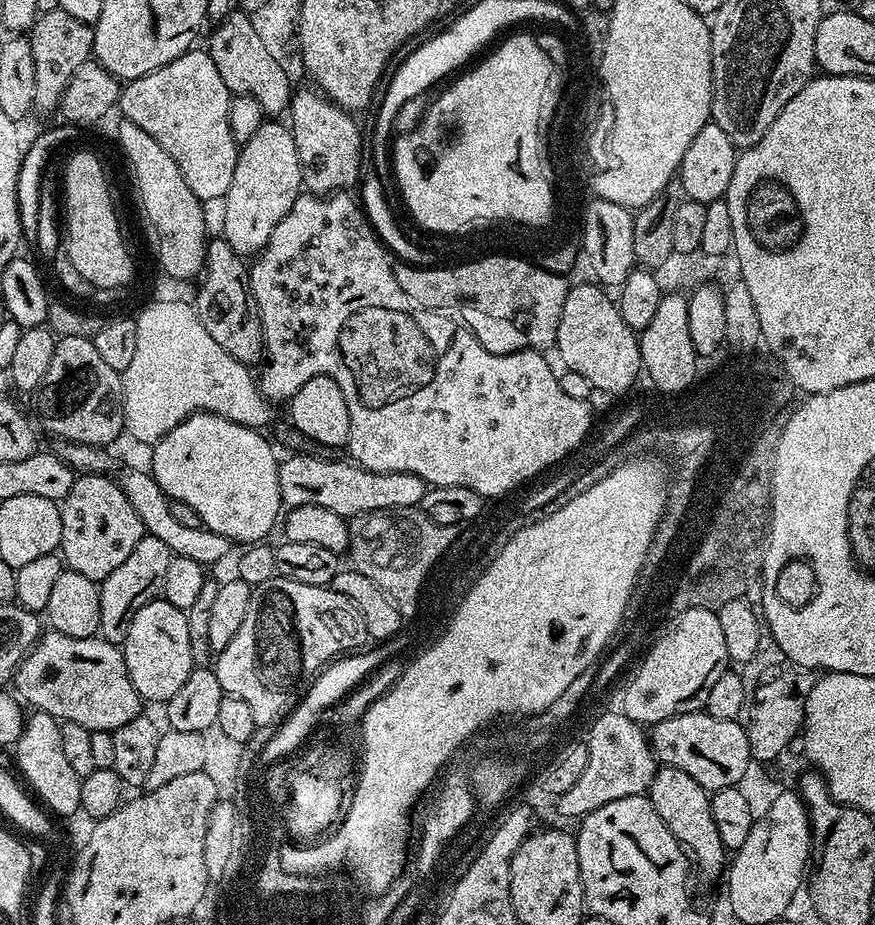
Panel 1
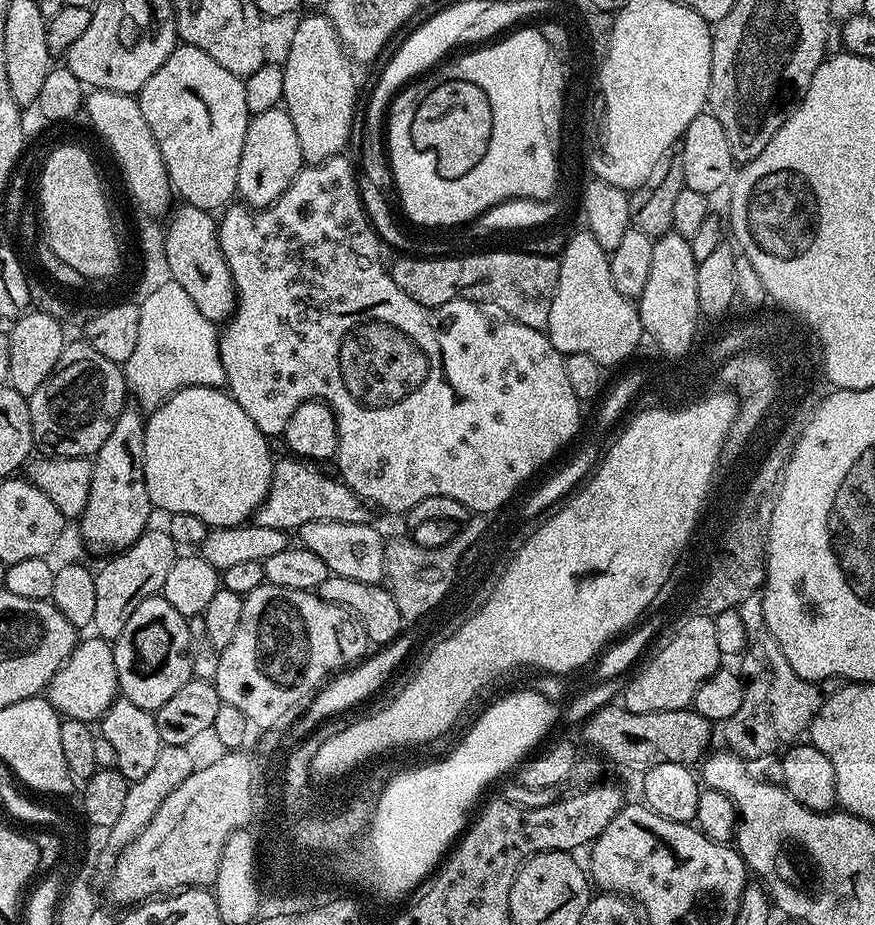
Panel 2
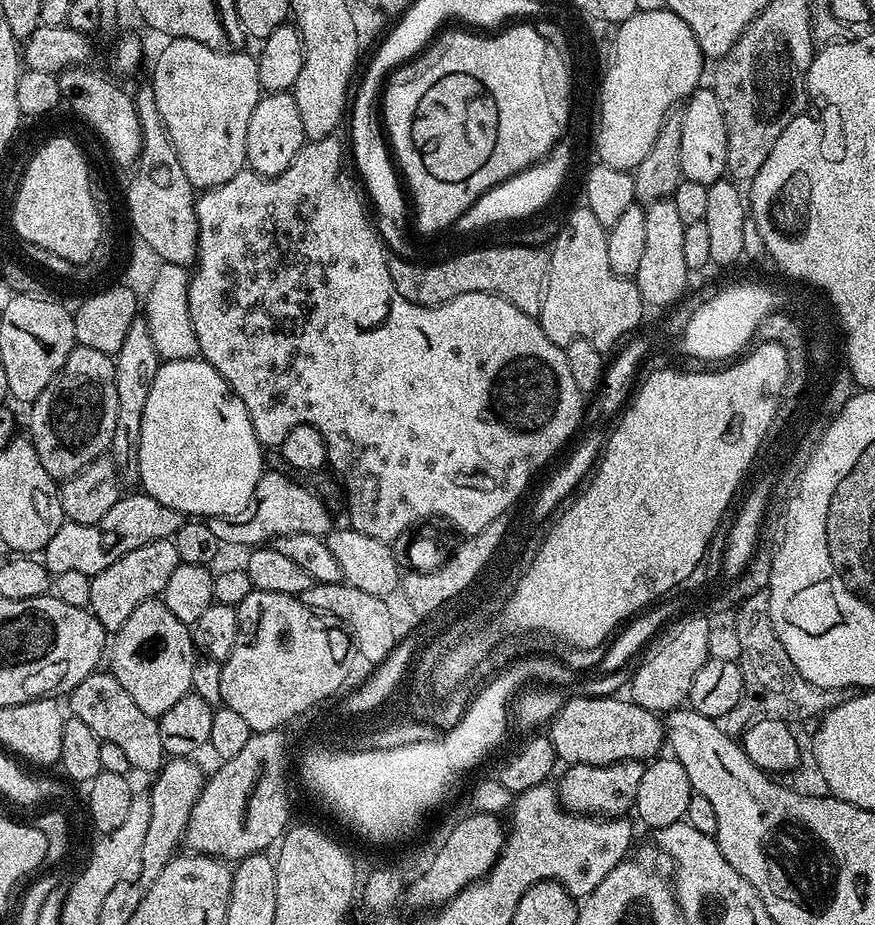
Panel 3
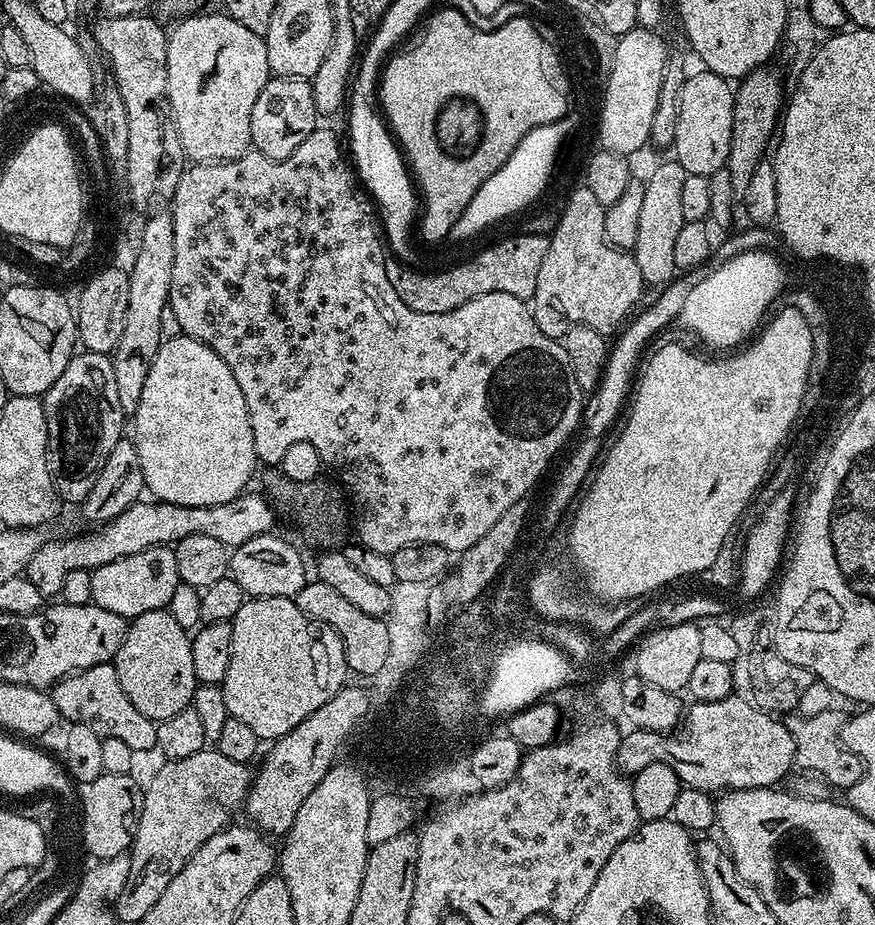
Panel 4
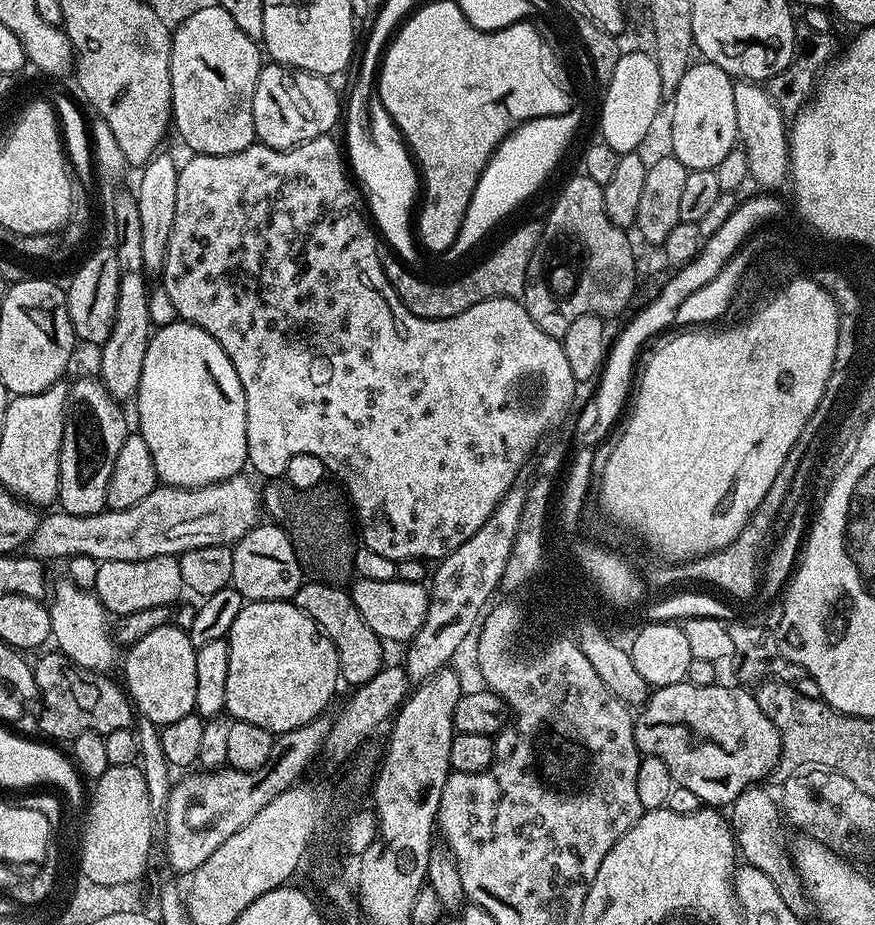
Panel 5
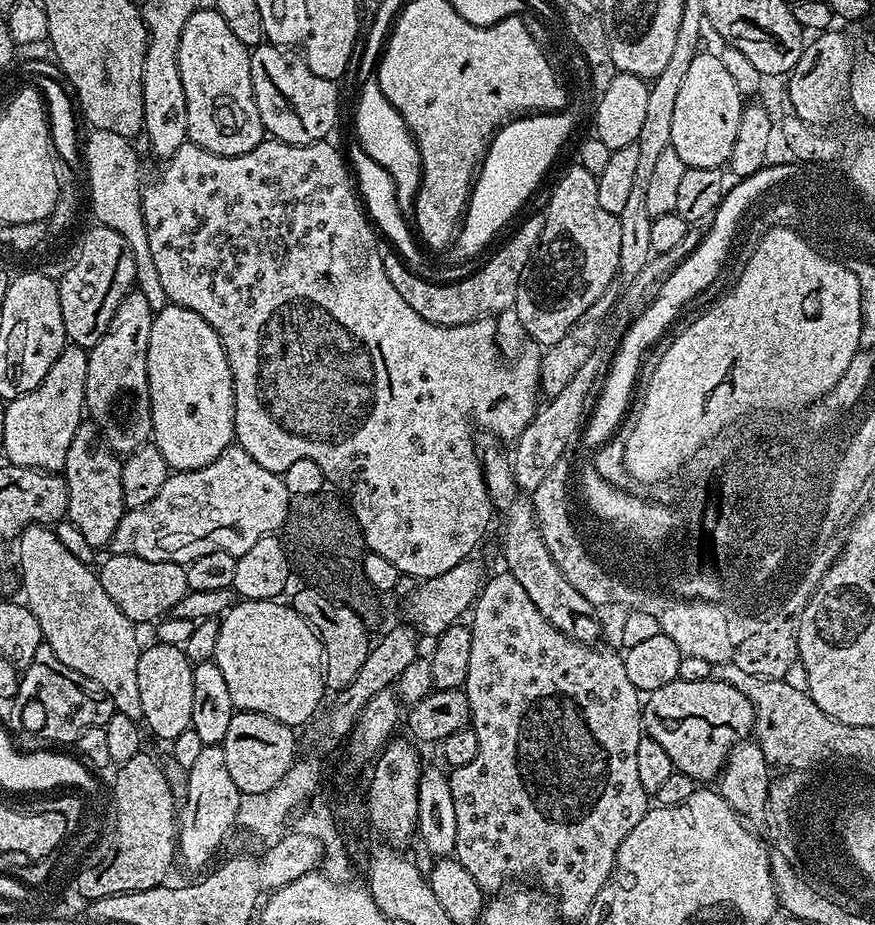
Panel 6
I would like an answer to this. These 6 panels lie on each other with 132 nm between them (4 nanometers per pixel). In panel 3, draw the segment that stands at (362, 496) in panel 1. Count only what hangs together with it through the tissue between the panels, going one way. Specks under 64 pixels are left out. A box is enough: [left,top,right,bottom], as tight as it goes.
[207,471,334,546]

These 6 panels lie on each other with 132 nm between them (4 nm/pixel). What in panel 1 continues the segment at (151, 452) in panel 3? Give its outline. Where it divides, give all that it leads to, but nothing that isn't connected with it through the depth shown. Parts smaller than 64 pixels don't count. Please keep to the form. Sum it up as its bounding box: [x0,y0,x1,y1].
[150,412,282,546]

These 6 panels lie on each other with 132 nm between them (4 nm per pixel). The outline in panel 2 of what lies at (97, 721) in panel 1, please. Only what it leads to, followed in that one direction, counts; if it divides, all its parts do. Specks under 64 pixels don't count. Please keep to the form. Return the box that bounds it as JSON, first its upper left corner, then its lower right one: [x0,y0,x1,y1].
[46,636,118,721]

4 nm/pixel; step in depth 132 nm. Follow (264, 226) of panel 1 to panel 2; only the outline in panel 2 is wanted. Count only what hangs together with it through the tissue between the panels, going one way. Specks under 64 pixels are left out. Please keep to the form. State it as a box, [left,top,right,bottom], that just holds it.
[236,106,305,210]

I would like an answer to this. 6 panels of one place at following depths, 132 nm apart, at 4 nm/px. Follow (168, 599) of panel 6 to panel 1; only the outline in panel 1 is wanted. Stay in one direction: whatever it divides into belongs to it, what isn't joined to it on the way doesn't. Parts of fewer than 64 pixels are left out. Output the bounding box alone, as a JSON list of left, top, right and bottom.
[99,535,173,646]

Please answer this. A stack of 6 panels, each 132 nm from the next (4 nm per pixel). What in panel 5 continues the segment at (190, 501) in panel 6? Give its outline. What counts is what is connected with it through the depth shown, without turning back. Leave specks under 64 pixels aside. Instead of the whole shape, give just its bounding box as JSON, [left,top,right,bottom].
[26,474,262,562]

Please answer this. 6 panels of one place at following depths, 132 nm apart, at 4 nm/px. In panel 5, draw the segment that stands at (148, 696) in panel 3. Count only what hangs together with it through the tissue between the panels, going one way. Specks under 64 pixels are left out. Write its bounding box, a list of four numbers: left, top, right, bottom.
[122,622,196,726]

